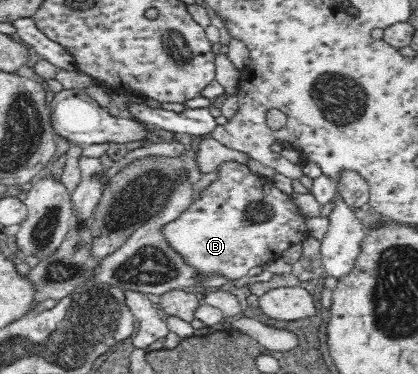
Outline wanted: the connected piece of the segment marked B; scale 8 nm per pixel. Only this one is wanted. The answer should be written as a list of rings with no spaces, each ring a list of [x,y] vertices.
[[[225,161],[216,169],[216,173],[217,179],[200,192],[199,199],[190,203],[178,218],[160,227],[168,245],[184,258],[186,266],[194,268],[193,273],[197,275],[196,290],[210,277],[238,280],[248,275],[252,267],[276,261],[288,247],[300,244],[308,236],[305,215],[294,204],[291,196],[276,189],[271,180],[254,175],[246,164],[238,161]]]

